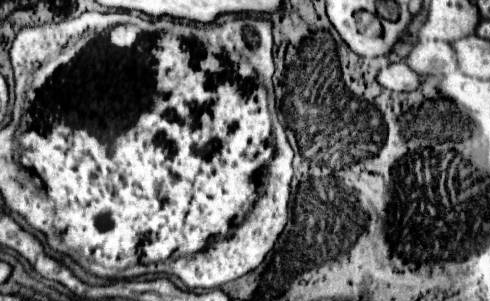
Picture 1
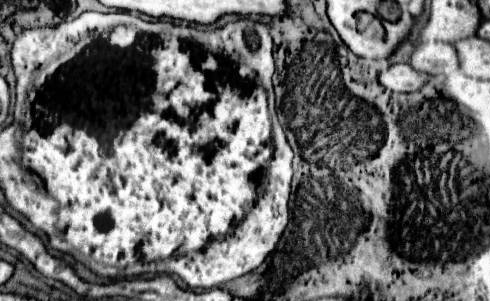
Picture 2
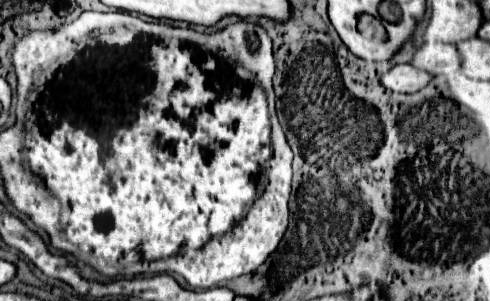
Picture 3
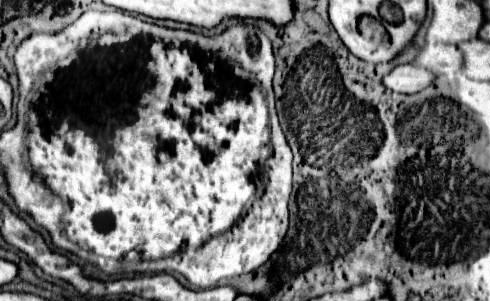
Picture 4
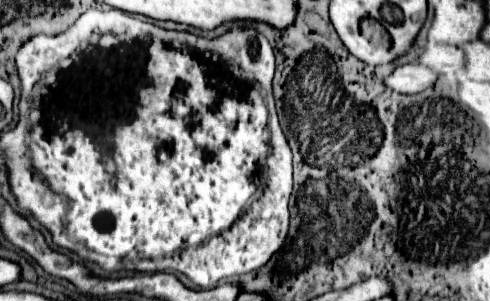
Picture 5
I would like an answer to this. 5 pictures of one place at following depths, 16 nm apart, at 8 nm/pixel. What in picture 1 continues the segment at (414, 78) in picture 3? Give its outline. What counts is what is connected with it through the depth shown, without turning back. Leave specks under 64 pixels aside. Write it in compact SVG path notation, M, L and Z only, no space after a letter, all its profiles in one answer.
M390 64L388 68L380 70L378 80L384 88L396 90L396 92L412 92L422 86L426 76L414 72L408 64Z

